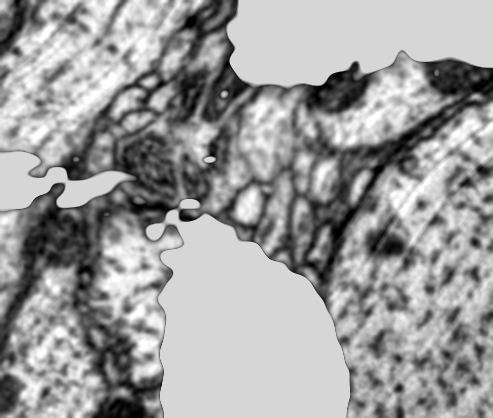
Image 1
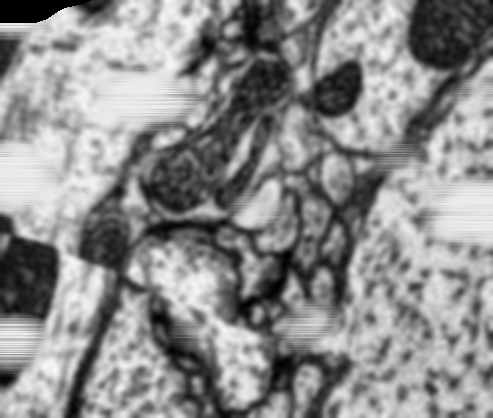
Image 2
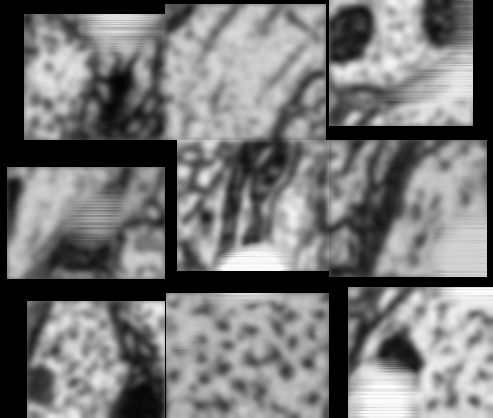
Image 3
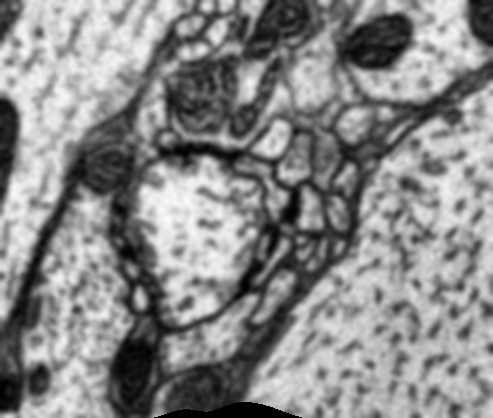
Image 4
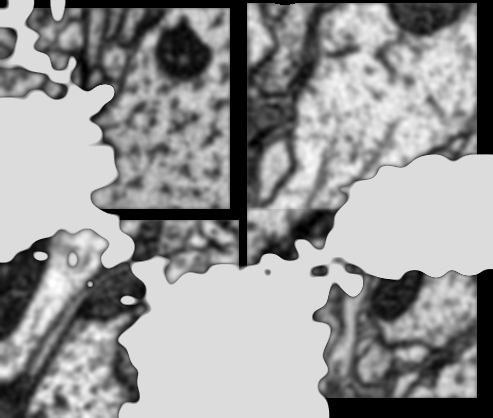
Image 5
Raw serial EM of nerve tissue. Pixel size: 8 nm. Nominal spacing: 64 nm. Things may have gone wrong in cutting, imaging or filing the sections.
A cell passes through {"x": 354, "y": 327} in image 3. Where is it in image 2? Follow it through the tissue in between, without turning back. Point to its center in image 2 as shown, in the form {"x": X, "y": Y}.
{"x": 335, "y": 247}

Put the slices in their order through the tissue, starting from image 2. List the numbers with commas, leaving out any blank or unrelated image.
2, 4, 1, 3, 5

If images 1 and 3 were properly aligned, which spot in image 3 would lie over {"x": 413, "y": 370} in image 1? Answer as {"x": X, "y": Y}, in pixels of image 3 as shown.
{"x": 244, "y": 335}

